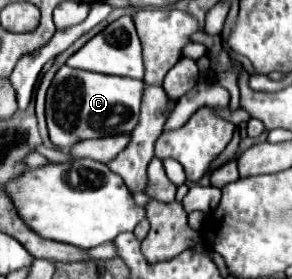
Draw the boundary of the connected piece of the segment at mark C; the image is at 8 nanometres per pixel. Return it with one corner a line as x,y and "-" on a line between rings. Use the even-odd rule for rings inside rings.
63,65
47,91
47,127
57,149
71,147
83,139
99,139
131,133
139,123
145,83
139,79
103,75

